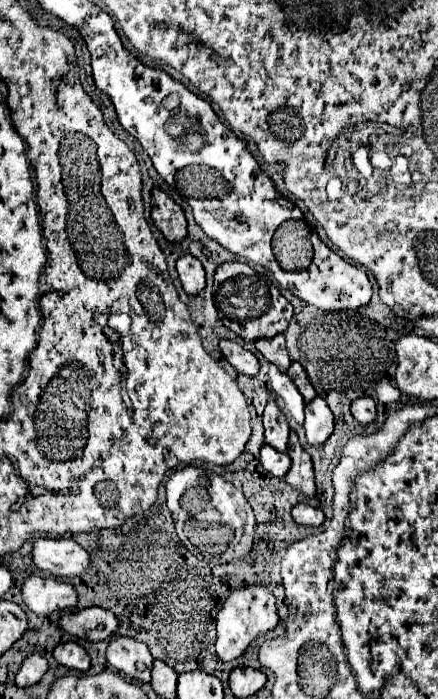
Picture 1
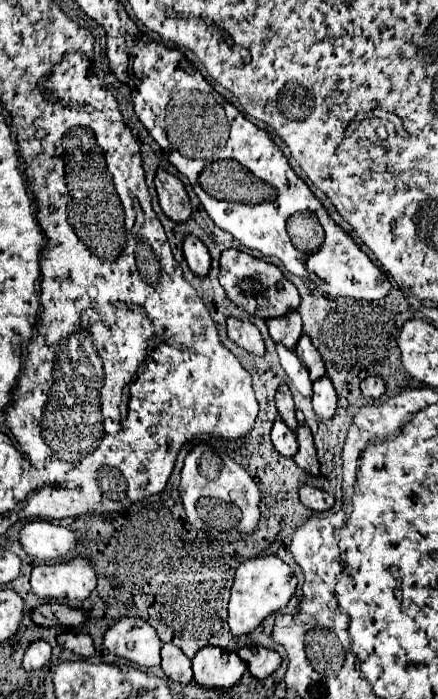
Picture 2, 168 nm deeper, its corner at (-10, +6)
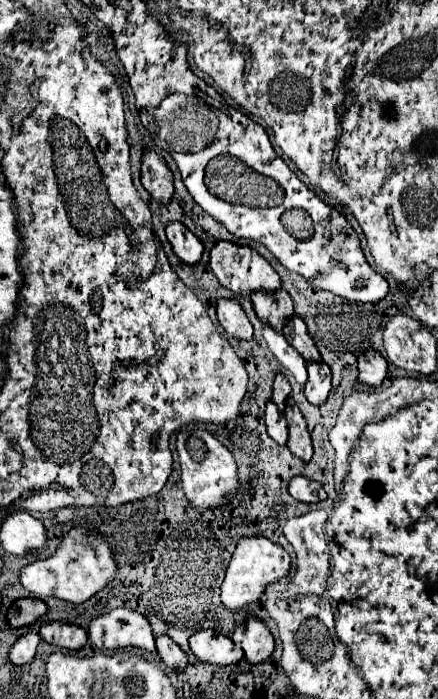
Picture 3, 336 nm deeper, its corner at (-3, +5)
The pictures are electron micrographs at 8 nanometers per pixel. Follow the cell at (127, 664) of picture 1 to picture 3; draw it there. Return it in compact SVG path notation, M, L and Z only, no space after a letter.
M126 607L112 609L110 613L92 619L88 637L98 649L122 649L132 645L156 653L148 619Z

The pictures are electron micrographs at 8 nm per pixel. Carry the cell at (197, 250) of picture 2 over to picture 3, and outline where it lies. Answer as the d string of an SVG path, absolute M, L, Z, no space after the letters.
M178 221L166 225L166 237L174 249L174 253L188 265L196 265L202 257L202 243L200 239L186 229L184 225L180 225Z

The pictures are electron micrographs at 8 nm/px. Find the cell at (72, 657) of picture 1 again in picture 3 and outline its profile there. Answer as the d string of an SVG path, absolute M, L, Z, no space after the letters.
M64 621L42 623L40 637L46 643L52 643L52 645L64 647L64 649L72 649L72 651L84 647L86 641L88 641L86 629L82 629L78 625L72 625L72 623L64 623Z

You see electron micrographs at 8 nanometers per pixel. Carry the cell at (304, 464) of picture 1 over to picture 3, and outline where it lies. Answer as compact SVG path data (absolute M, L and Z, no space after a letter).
M288 405L284 409L284 415L288 419L288 443L286 447L300 459L310 461L312 459L312 439L304 421L304 415L296 405Z

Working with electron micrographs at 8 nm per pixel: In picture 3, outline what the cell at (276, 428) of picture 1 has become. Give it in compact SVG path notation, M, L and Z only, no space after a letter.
M278 373L278 375L276 375L276 379L274 379L274 393L272 393L272 401L278 405L278 409L280 409L280 411L284 411L288 395L290 395L290 383L288 383L288 379L286 379L282 373Z

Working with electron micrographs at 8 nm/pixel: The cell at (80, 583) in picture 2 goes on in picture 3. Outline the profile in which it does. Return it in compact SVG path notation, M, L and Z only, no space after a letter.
M76 529L62 535L62 541L56 547L54 555L50 555L48 559L34 561L20 569L20 583L32 597L56 597L70 603L88 601L106 585L110 585L114 577L116 561L112 557L110 545L102 539L82 539L82 533Z

